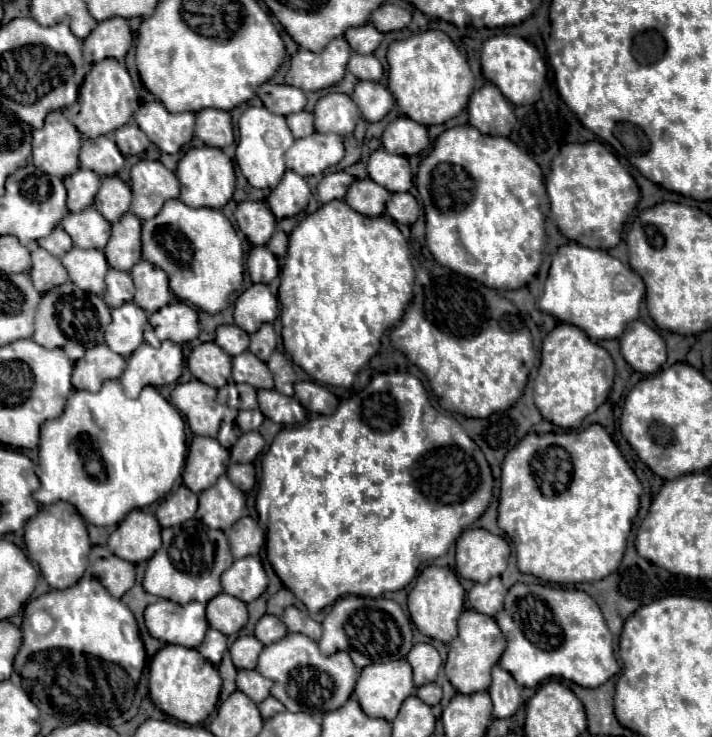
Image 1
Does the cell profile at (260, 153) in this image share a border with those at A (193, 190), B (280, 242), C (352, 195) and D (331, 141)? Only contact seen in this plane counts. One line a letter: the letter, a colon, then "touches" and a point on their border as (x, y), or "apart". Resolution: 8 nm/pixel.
A: touches (236, 166)
B: apart
C: apart
D: touches (284, 155)

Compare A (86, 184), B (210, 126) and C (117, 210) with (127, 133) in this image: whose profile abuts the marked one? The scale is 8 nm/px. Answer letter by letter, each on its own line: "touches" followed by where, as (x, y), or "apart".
A: apart
B: apart
C: apart

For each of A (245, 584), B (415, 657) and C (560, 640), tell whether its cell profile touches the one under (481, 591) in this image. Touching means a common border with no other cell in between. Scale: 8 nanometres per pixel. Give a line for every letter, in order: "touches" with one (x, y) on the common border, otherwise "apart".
A: apart
B: apart
C: touches (502, 603)

